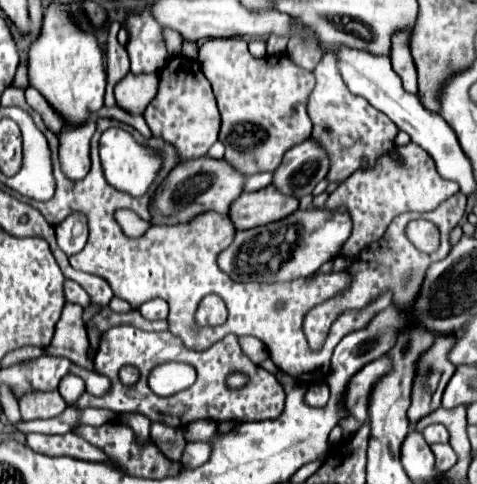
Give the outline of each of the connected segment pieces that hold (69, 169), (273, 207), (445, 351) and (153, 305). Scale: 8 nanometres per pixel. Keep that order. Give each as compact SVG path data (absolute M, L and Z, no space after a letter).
M88 120L60 132L60 168L66 178L80 180L90 170L90 138L96 132L96 122Z
M270 184L258 192L244 192L232 204L230 218L236 230L250 230L286 218L298 208L298 204L300 200L296 196L282 194L276 186Z
M452 334L434 338L434 344L420 354L416 362L416 374L412 382L412 404L408 408L408 420L412 428L416 422L436 408L440 408L442 392L454 374L454 364L448 360L456 338Z
M160 298L148 300L138 310L148 320L162 320L162 318L168 316L168 304L164 300L160 300Z

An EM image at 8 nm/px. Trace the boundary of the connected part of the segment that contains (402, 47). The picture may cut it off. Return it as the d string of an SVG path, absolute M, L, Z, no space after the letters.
M400 30L392 36L392 68L400 76L404 90L410 94L418 94L418 76L416 76L416 66L410 54L410 30Z

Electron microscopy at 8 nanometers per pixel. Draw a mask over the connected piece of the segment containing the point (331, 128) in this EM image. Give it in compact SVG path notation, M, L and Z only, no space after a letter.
M326 58L324 62L314 68L316 86L308 98L308 116L314 122L314 138L318 138L328 154L332 154L332 166L328 172L328 180L344 180L360 166L370 166L382 152L388 152L394 148L394 136L398 132L396 124L386 114L380 114L374 106L370 106L368 100L352 94L336 70L336 58Z

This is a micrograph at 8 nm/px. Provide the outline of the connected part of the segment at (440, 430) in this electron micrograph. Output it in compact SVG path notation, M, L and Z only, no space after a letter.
M430 424L428 428L424 428L424 438L428 444L436 444L436 442L448 442L448 430L442 424Z

